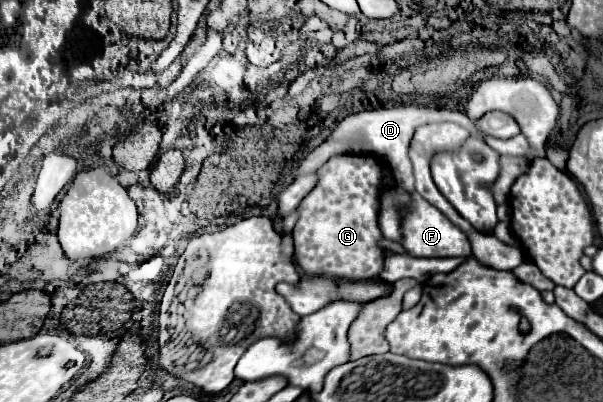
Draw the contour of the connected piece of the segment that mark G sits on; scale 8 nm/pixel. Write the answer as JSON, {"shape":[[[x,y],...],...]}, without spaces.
{"shape":[[[335,156],[319,170],[317,186],[299,204],[299,220],[293,228],[295,260],[307,276],[337,276],[341,280],[371,280],[381,274],[385,252],[379,248],[381,230],[377,226],[379,194],[383,186],[383,164],[375,156]]]}

